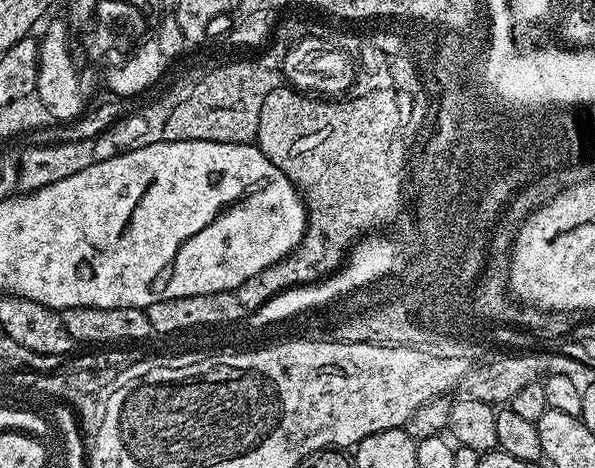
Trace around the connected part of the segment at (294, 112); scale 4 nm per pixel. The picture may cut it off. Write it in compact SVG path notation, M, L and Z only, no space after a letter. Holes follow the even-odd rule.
M369 41L369 45L365 45L361 54L355 57L355 73L361 77L361 85L357 85L357 101L349 101L349 105L344 105L341 99L318 99L293 87L276 89L267 95L267 99L263 99L255 144L303 194L307 202L307 228L301 244L284 261L259 271L259 275L251 275L247 283L236 289L243 307L243 297L253 293L257 293L255 301L263 305L263 299L267 299L267 295L275 296L275 291L281 293L289 288L324 281L329 275L325 269L334 274L342 266L337 257L346 260L347 254L361 237L358 232L361 225L367 225L373 231L373 221L382 226L385 217L395 217L393 209L398 207L398 194L401 191L397 188L397 177L401 177L403 168L400 138L405 137L409 109L413 109L413 93L417 93L417 77L413 77L413 65L409 65L412 58L410 50L401 53L401 49L389 49L389 45L381 45L381 49L377 49L377 41ZM261 289L267 289L269 293L259 297Z

